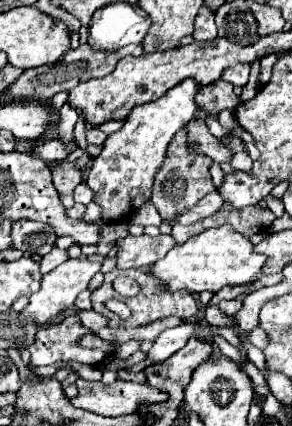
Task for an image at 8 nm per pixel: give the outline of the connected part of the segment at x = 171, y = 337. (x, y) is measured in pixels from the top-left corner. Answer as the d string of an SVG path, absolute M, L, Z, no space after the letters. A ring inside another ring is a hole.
M186 322L186 324L180 324L176 328L170 328L170 330L164 330L156 340L154 340L154 346L152 350L148 352L148 360L154 360L154 362L164 362L168 360L174 352L178 352L180 348L184 348L184 344L202 334L202 330L198 330L198 324L192 324L192 322Z

